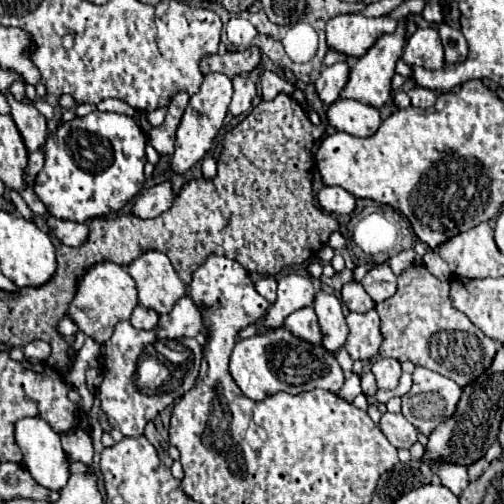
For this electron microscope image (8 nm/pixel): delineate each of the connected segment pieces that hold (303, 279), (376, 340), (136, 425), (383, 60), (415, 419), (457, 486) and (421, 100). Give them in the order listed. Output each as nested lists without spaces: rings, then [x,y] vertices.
[[[286,275],[278,281],[278,299],[274,305],[270,305],[266,317],[264,317],[264,327],[266,329],[278,329],[282,327],[284,319],[302,309],[302,307],[310,307],[314,301],[314,285],[312,279],[306,275]]]
[[[372,309],[368,313],[348,313],[346,323],[350,327],[350,335],[346,339],[346,351],[352,359],[374,359],[382,345],[380,335],[380,317]]]
[[[120,321],[116,327],[114,327],[114,335],[110,337],[110,341],[106,343],[106,359],[104,359],[104,381],[100,385],[100,401],[102,401],[102,409],[104,413],[108,415],[108,421],[114,429],[120,429],[124,435],[128,437],[140,437],[142,431],[144,431],[144,425],[148,421],[152,421],[164,407],[168,407],[176,393],[146,393],[142,389],[136,387],[134,383],[134,369],[136,369],[136,363],[138,363],[138,357],[144,353],[144,343],[152,343],[152,341],[144,341],[144,331],[138,331],[130,325],[130,321]]]
[[[402,19],[400,25],[398,25],[398,29],[396,29],[396,33],[380,37],[380,39],[374,43],[374,47],[370,47],[370,49],[366,51],[366,55],[362,55],[362,57],[356,61],[356,65],[354,65],[352,71],[350,71],[350,81],[348,81],[348,85],[342,89],[340,97],[356,99],[356,101],[366,103],[366,105],[370,105],[370,107],[382,107],[382,105],[390,99],[390,91],[392,91],[392,89],[390,89],[390,79],[392,79],[392,75],[396,73],[394,67],[396,67],[396,61],[400,59],[402,49],[404,49],[404,43],[406,43],[404,31],[406,31],[406,23],[404,23],[404,19]]]
[[[416,367],[412,389],[402,397],[404,417],[424,435],[440,425],[456,409],[462,389],[448,377],[426,367]]]
[[[434,465],[432,469],[440,477],[442,485],[446,485],[454,495],[460,495],[468,487],[466,467],[462,467],[462,465]]]
[[[414,87],[408,91],[408,97],[412,101],[412,107],[420,107],[420,109],[428,109],[434,105],[436,101],[436,95],[434,91],[430,89],[424,89],[424,87]]]

